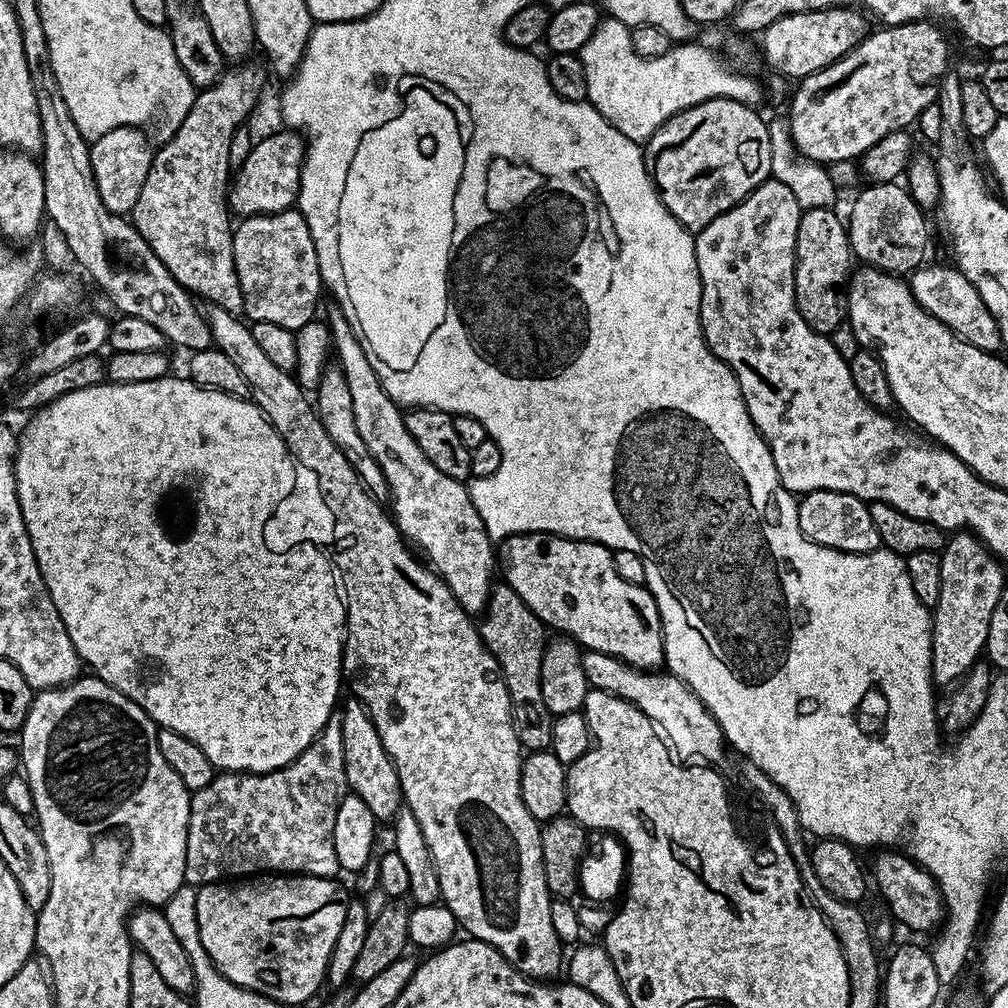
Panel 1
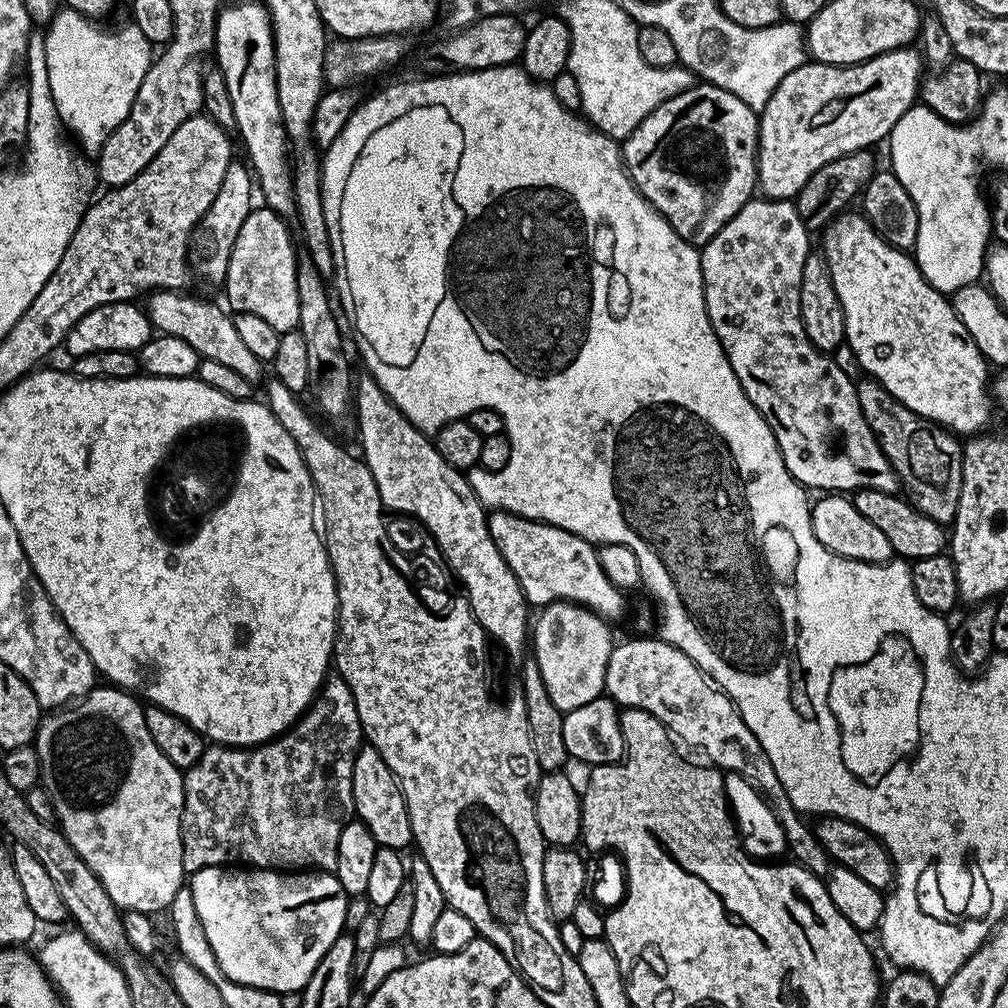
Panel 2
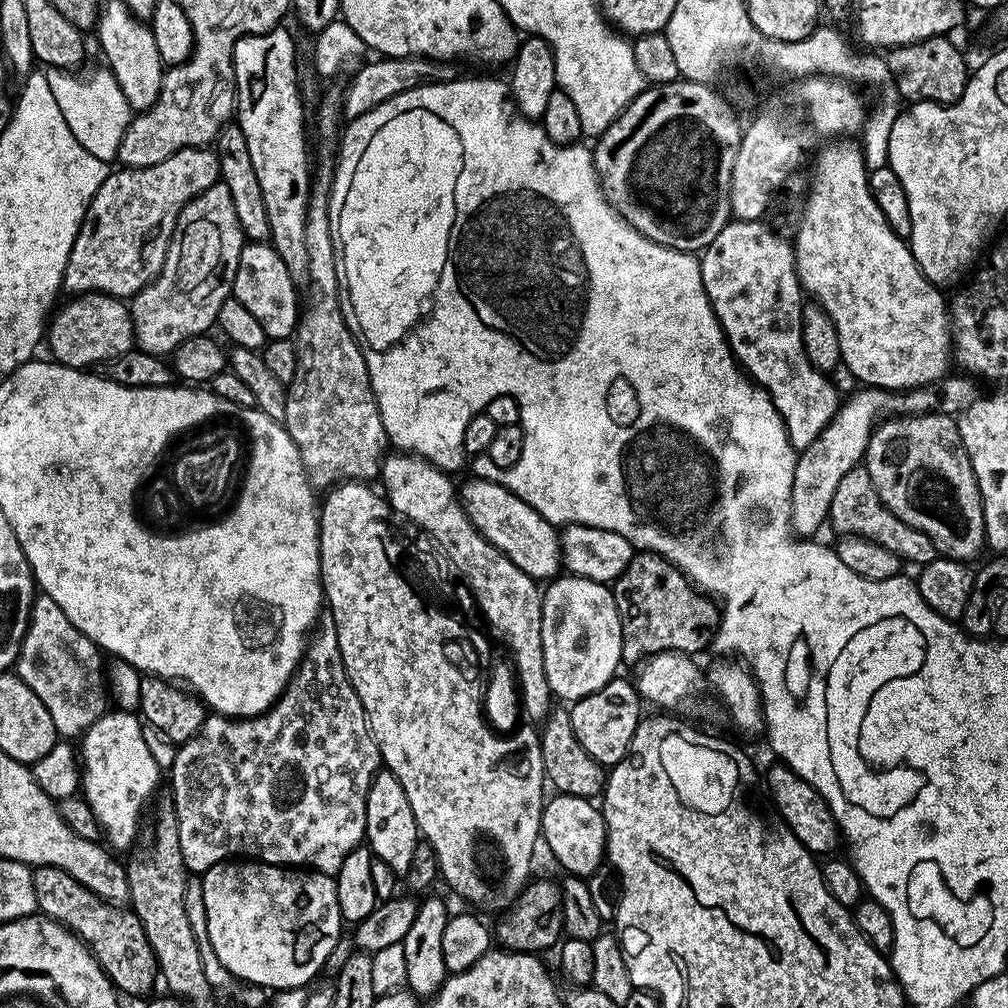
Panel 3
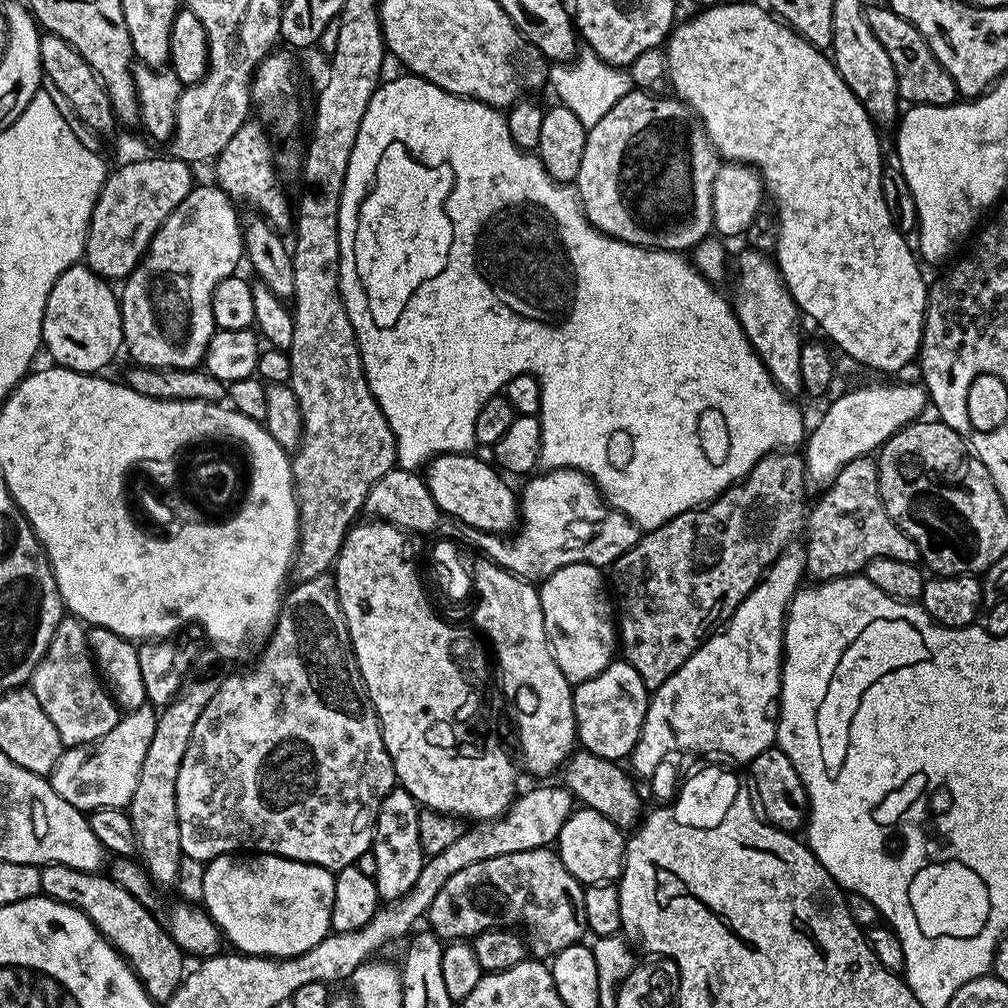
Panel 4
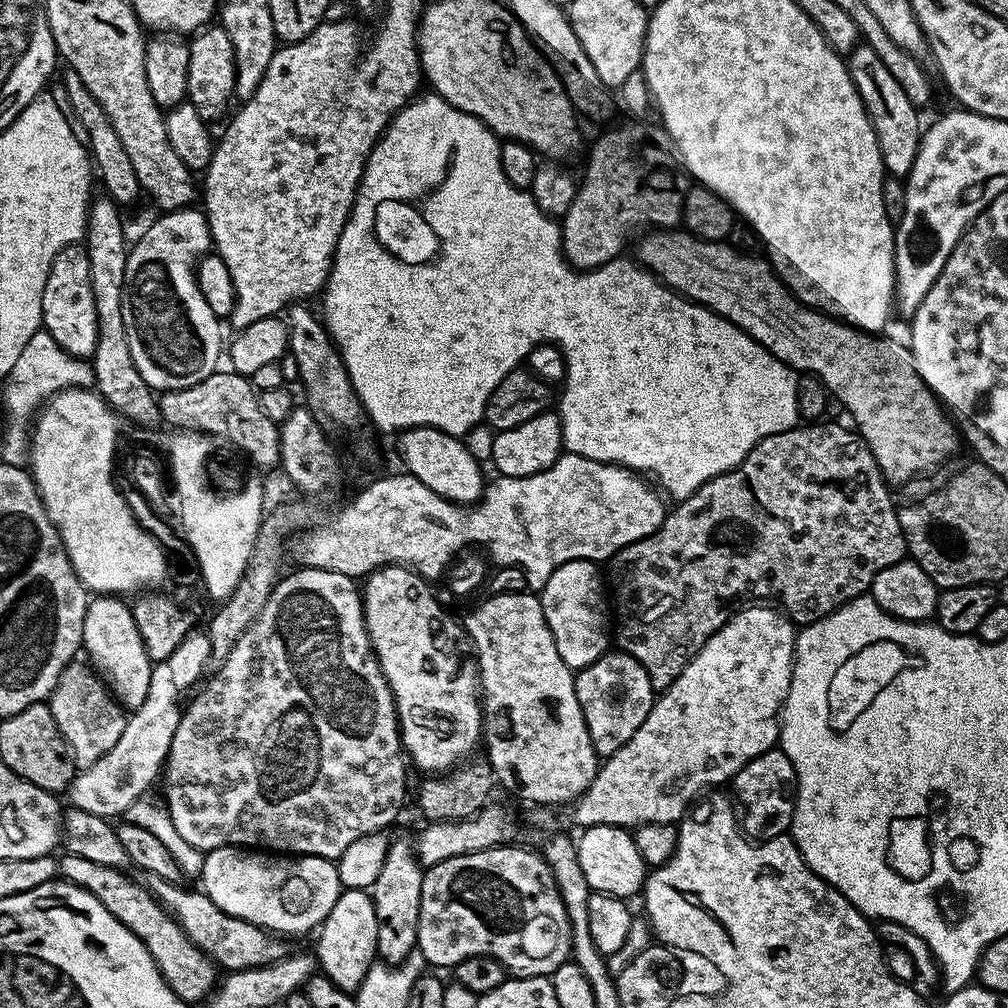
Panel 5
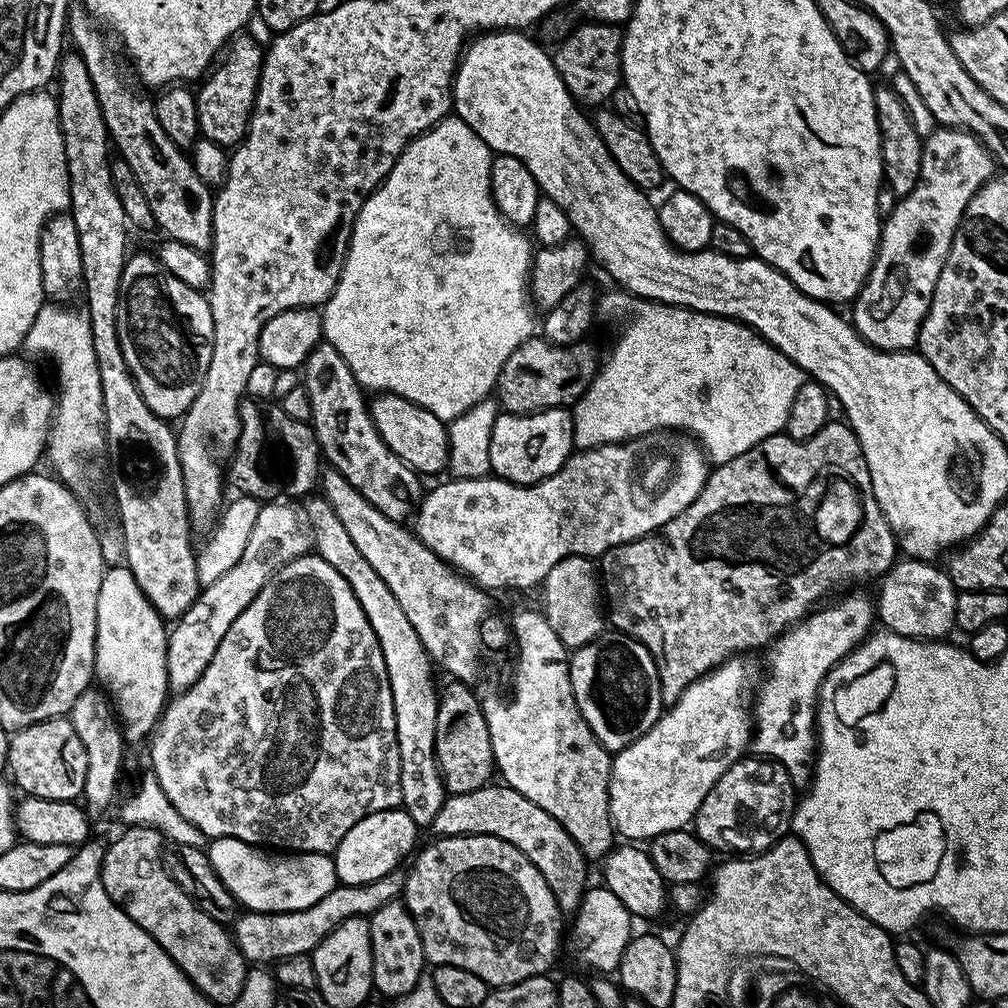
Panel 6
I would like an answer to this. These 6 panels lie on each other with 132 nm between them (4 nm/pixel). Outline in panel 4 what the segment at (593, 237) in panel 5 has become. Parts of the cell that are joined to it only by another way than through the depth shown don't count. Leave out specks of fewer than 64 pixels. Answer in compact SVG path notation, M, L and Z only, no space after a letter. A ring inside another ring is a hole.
M633 90L617 102L602 122L588 129L586 150L582 150L582 166L578 166L574 191L584 217L599 232L640 248L684 254L700 241L709 239L713 231L712 191L714 174L718 174L721 163L704 125L683 100L668 94Z

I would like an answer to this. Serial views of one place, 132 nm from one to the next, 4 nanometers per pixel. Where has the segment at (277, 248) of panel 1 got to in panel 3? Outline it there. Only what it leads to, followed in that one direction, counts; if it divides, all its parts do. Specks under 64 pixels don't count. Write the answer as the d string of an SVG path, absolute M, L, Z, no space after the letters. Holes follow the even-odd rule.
M259 241L245 243L240 251L232 296L233 299L242 302L246 310L258 319L267 339L285 340L295 333L299 324L298 288L283 265L282 258L278 257L269 243Z

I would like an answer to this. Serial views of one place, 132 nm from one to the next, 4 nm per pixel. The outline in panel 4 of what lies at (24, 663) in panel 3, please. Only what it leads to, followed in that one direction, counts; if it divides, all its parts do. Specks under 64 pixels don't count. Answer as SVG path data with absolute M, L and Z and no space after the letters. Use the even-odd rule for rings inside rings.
M65 618L54 630L54 638L38 666L34 670L30 686L34 694L38 694L38 702L42 702L42 710L54 722L54 730L58 730L58 738L62 738L65 748L79 748L81 744L92 744L100 740L120 720L121 709L116 707L95 663L92 649L88 647L88 633L85 625L75 618Z

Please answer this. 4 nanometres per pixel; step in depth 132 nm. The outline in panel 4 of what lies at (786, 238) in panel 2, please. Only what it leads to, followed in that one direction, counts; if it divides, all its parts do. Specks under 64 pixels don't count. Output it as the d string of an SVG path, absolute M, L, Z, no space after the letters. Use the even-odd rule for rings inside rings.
M745 251L734 260L736 285L733 286L732 292L730 291L732 311L736 313L750 346L756 351L776 385L786 393L799 393L802 389L802 370L798 370L802 343L800 337L802 313L796 307L790 290L784 285L775 259L769 258L763 252Z

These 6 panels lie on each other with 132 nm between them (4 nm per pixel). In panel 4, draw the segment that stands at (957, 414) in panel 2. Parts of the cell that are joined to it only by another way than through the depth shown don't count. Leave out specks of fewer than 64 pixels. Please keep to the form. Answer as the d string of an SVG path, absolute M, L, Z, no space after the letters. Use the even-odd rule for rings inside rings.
M716 4L713 8L690 17L685 24L677 23L666 41L666 55L671 91L696 113L717 153L725 161L755 168L764 181L767 195L776 203L774 219L778 227L774 259L784 279L784 285L788 287L794 298L796 307L825 332L823 335L837 349L840 347L850 359L857 360L868 368L877 368L880 372L896 372L899 368L906 367L911 360L913 363L917 359L920 339L924 333L924 314L928 310L929 285L926 280L924 284L924 276L920 273L922 264L913 245L911 248L904 241L907 240L905 233L899 232L893 226L890 210L886 210L886 202L882 198L880 177L882 163L880 164L880 140L876 137L877 125L873 124L868 111L864 109L862 102L858 102L850 86L846 86L846 82L838 74L831 59L821 49L803 40L783 20L777 20L767 7L759 8L756 4Z

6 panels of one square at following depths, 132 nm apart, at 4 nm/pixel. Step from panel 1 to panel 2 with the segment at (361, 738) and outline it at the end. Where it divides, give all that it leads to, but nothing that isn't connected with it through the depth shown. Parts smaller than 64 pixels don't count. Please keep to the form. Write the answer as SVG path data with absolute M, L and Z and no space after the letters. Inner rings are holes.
M365 743L354 758L354 774L352 775L352 793L355 819L360 820L370 830L379 847L404 850L407 844L413 843L410 814L404 801L404 795L396 775L386 766L386 758L378 754L378 750L370 743Z

